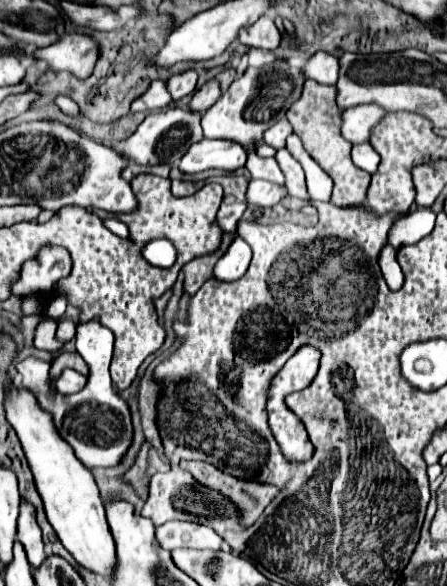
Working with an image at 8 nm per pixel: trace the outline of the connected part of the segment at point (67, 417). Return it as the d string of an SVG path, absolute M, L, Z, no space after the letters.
M91 320L83 324L83 344L89 344L89 336L93 338L91 344L95 342L95 338L101 336L101 344L99 350L95 348L95 362L89 364L91 366L89 384L81 392L73 396L63 396L57 390L53 390L53 384L49 380L51 364L45 360L25 358L17 362L17 372L21 374L21 386L31 390L39 400L39 404L53 414L61 438L71 444L75 456L87 468L111 468L117 466L125 456L125 452L129 450L133 442L133 424L131 424L131 412L127 402L113 390L109 378L109 364L113 356L113 334L97 320Z

